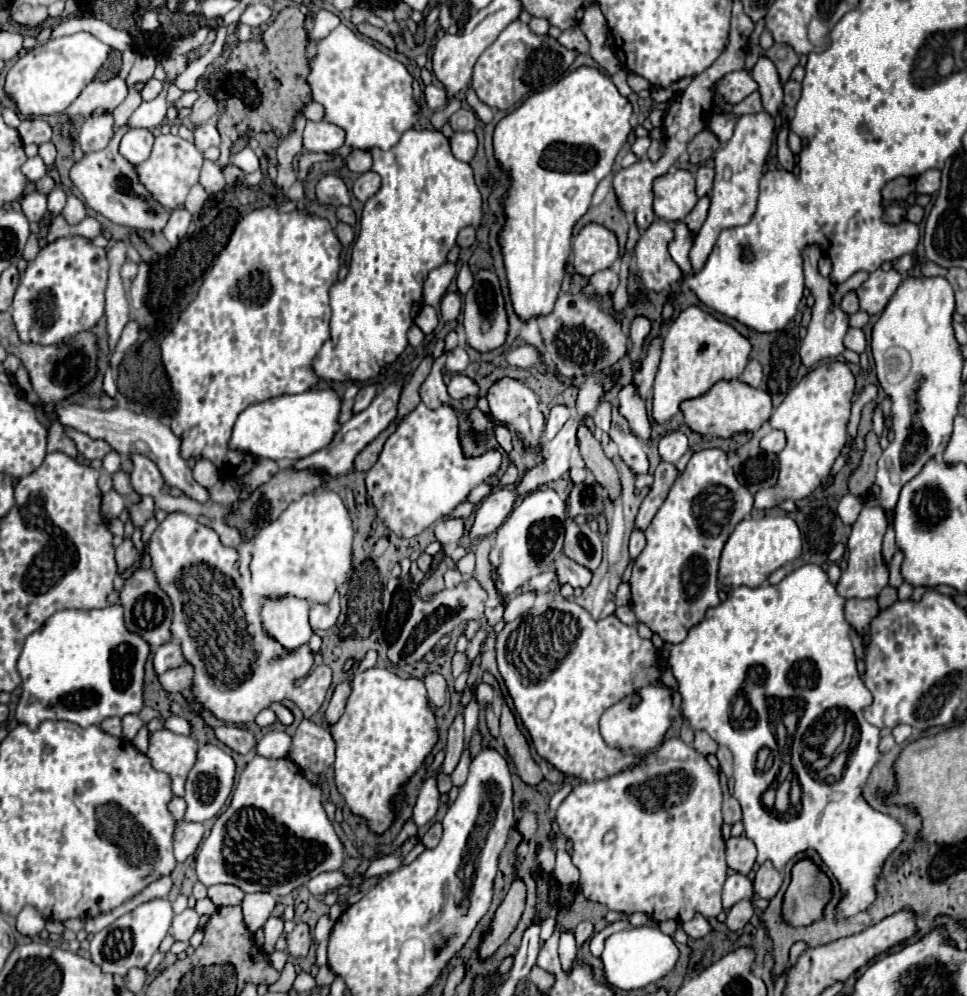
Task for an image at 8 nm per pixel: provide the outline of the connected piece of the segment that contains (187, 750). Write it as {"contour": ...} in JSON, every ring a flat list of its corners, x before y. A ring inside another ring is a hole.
{"contour":[[161,728,149,734,147,756,155,770,165,772,171,778,173,794,183,796,187,772,193,768,197,758,197,742,189,736]]}

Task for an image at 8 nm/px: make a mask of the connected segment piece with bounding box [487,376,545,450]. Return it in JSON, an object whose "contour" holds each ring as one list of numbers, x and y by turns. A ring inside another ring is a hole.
{"contour":[[499,378,497,382,493,382,493,386,489,388,489,392,487,392,487,400,489,400,489,410,491,410,491,414,499,420,499,422,503,422,503,424,507,424,507,428,511,428,511,430,517,430,517,434,519,434,519,438,523,440,523,442,527,442,533,450,535,448,539,448,539,440,543,438,543,426,545,426,545,418,543,418,543,414,541,414,541,410,539,410,539,400,537,400,537,396,533,394,533,390,529,390,523,382,519,382,519,380,515,380,515,378]]}

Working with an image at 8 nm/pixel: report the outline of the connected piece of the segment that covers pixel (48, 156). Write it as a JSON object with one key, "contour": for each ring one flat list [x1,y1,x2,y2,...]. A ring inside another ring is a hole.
{"contour":[[45,142,45,144,41,144,41,146,39,146,39,156,43,158,43,162,45,162,47,166,51,166,51,164,55,162,55,156,57,156,57,150,55,150,53,142]]}

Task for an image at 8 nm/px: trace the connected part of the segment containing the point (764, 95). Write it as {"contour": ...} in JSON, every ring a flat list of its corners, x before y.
{"contour":[[759,56,757,64,751,72,753,80,759,84,759,94,763,100,763,108,775,116,779,112,779,106,783,102,783,86,779,82,779,74,775,64,767,56]]}

